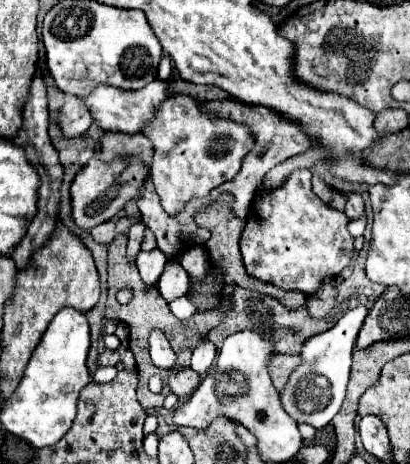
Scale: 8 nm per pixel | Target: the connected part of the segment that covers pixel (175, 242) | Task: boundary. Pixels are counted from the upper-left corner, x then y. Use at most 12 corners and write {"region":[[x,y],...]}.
{"region":[[154,190],[138,198],[142,220],[166,256],[206,244],[210,230],[194,212],[210,202],[192,198],[170,216]]}

